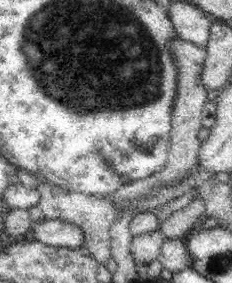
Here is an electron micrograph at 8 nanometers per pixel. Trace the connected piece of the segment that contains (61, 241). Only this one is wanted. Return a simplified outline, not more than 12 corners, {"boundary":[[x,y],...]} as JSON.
{"boundary":[[56,220],[31,224],[31,241],[79,248],[78,226]]}

